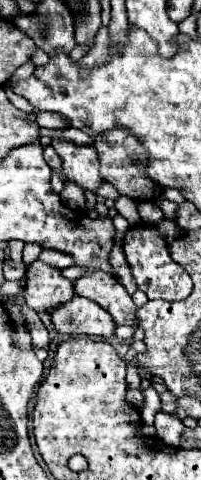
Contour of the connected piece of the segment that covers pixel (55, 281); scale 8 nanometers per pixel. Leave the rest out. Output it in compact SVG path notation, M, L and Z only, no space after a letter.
M40 260L28 266L26 304L40 312L52 312L74 296L74 286L66 280L58 268L52 268Z

